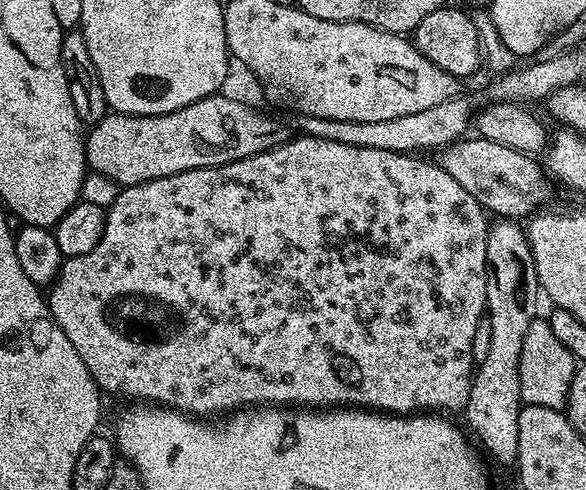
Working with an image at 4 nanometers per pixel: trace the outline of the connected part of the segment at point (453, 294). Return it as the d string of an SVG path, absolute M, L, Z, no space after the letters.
M291 137L285 143L274 147L270 151L261 151L252 157L244 157L240 161L225 163L219 167L205 167L204 169L188 169L168 177L153 179L147 183L137 183L131 187L122 187L116 201L105 212L105 223L100 241L94 249L84 256L72 256L63 262L58 270L54 282L48 287L48 306L50 315L64 329L64 337L72 341L76 353L80 353L80 361L92 373L103 392L111 391L114 395L131 395L131 400L145 401L150 405L172 407L176 411L184 411L195 417L218 417L221 411L233 413L243 405L301 405L306 409L326 409L331 405L338 407L356 407L359 409L377 409L391 415L413 415L415 413L454 413L461 412L470 396L470 384L476 370L472 357L472 339L476 337L478 323L484 318L486 309L486 232L488 230L487 212L452 177L452 173L445 171L437 162L429 163L428 158L419 157L414 153L401 151L372 151L369 149L352 149L346 143L331 143L321 139L309 137Z

